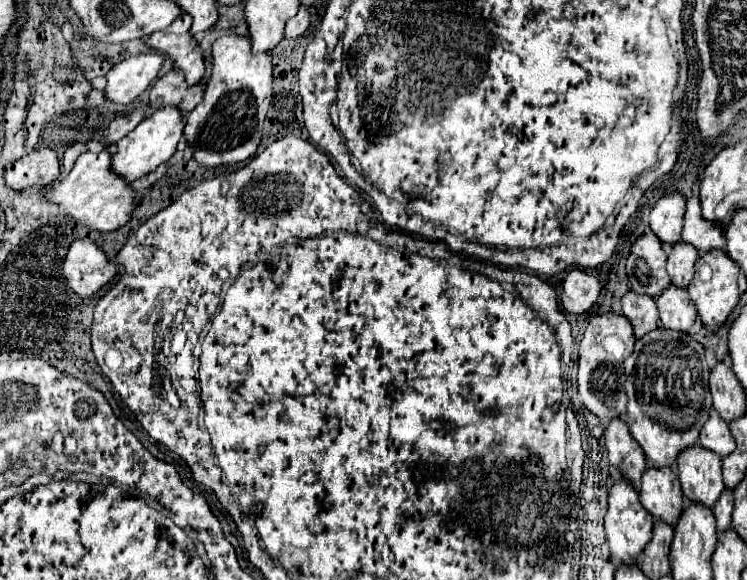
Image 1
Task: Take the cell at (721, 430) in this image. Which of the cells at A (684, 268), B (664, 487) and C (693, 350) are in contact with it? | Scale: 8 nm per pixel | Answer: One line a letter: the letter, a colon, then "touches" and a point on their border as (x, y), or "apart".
A: apart
B: apart
C: touches (703, 427)

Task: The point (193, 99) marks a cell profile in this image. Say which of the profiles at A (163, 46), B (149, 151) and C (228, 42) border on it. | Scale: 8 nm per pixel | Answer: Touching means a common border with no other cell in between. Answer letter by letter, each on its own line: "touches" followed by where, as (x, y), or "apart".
A: touches (185, 77)
B: touches (172, 105)
C: touches (200, 102)

